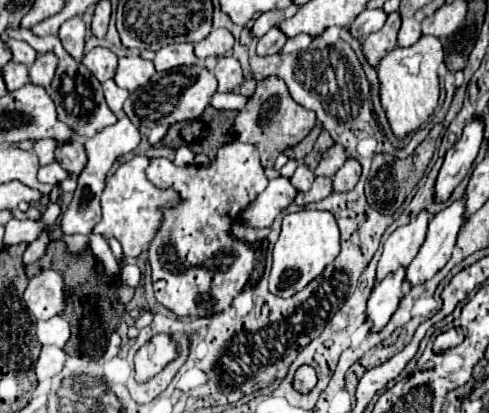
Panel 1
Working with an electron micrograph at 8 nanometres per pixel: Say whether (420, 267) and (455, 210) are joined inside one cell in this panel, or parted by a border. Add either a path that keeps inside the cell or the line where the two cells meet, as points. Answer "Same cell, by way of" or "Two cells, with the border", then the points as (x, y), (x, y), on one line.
Same cell, by way of (439, 240)

